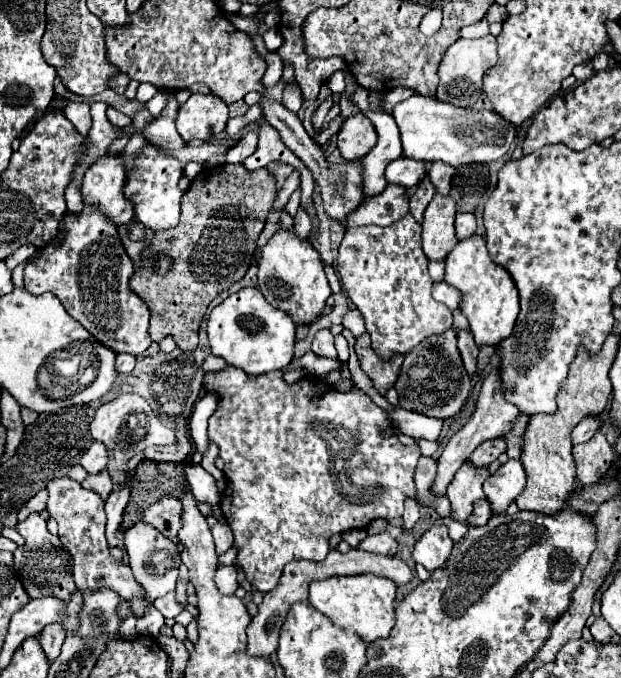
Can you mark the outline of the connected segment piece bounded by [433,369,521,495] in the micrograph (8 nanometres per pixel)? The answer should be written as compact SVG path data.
M493 369L491 375L487 375L485 381L483 381L483 387L481 387L481 393L479 393L479 399L477 399L477 409L475 409L475 413L471 415L469 423L449 439L449 443L445 445L445 449L443 449L443 453L441 453L439 461L437 461L437 467L439 467L439 469L437 469L437 479L435 479L435 485L433 485L433 493L443 495L445 489L447 489L447 485L453 481L455 471L467 461L467 457L471 455L471 451L477 449L477 445L481 445L481 443L487 441L487 439L505 437L507 433L511 433L511 429L513 429L513 425L515 425L515 421L517 421L519 415L521 415L521 413L517 411L517 407L515 407L515 405L509 405L509 403L503 399L499 373L497 373L497 369Z

